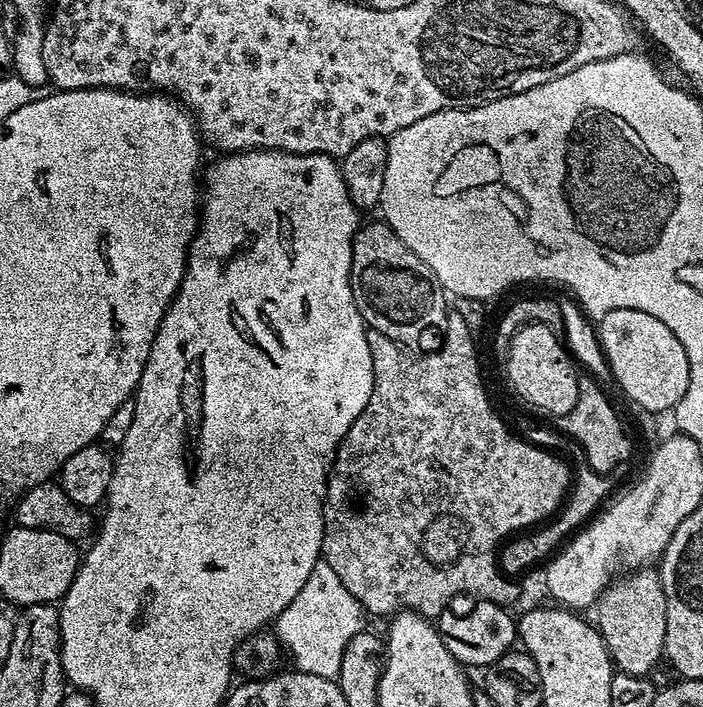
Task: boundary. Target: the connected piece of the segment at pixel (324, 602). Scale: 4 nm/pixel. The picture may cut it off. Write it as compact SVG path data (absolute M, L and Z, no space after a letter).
M322 558L315 563L298 596L276 618L274 634L297 671L337 679L346 645L355 634L365 629L364 618L365 609L346 589L327 560Z

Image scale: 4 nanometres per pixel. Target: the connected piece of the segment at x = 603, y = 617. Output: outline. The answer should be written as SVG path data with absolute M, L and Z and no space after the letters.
M636 570L625 575L628 576L625 580L609 583L594 608L594 624L604 639L613 665L626 674L639 676L648 676L651 668L662 660L666 638L666 594L659 575L648 571L652 570Z

